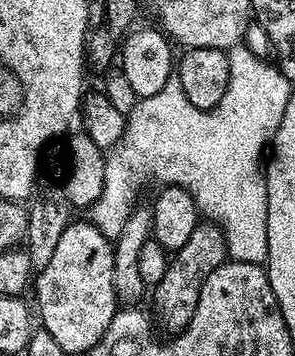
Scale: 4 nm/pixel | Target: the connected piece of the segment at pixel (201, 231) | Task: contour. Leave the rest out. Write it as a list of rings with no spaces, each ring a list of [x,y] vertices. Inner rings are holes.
[[[201,222],[194,226],[194,234],[186,238],[186,246],[175,249],[171,253],[168,269],[162,276],[162,282],[154,285],[156,292],[156,308],[164,315],[166,323],[172,330],[183,330],[194,318],[194,310],[198,306],[198,298],[202,294],[202,286],[218,266],[229,259],[226,238],[220,224]]]

